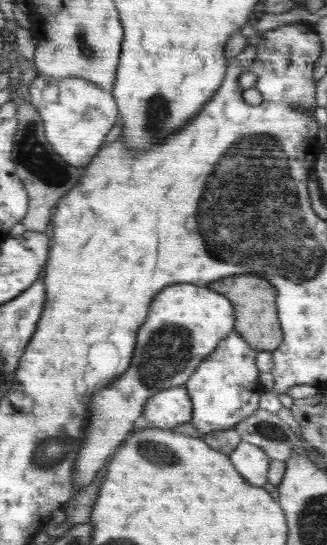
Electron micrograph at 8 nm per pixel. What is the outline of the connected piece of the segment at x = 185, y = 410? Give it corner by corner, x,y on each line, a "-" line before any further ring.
177,386
163,390
147,401
143,416
159,429
173,429
192,420
192,400
187,388

